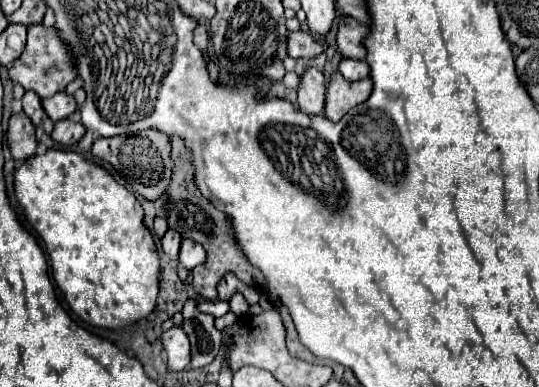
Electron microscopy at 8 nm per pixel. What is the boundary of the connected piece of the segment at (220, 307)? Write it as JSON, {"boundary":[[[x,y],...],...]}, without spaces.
{"boundary":[[[204,301],[204,311],[210,311],[214,317],[220,317],[228,313],[228,303],[226,301]]]}

